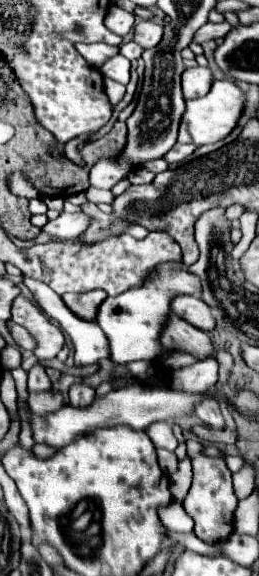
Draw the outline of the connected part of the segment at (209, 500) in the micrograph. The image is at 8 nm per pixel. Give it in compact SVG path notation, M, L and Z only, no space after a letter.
M197 453L193 457L193 485L183 499L183 509L195 521L195 535L209 543L219 545L233 535L233 513L237 509L237 497L233 493L231 471L227 471L221 457L205 457Z

